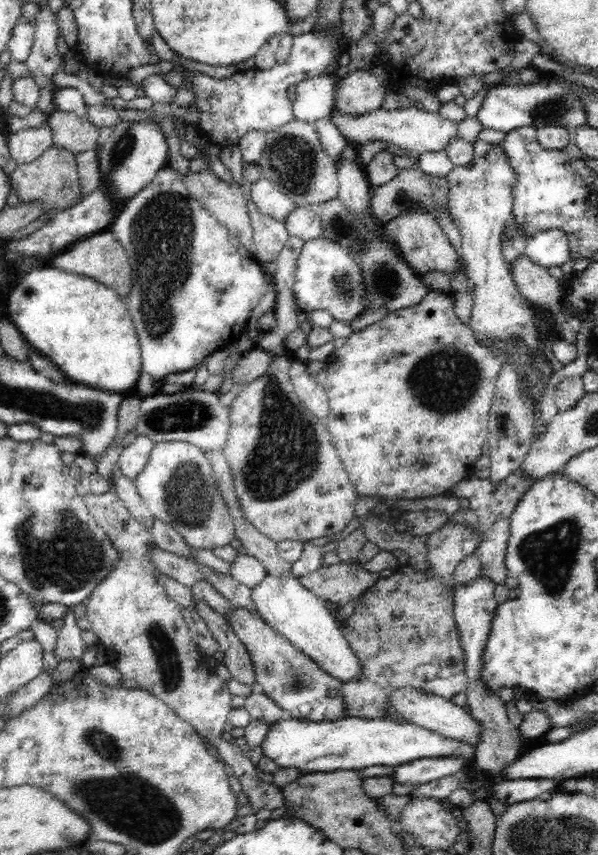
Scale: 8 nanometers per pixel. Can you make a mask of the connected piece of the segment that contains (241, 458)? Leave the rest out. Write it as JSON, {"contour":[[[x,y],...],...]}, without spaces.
{"contour":[[[289,236],[276,260],[278,268],[271,275],[271,282],[274,284],[277,296],[273,308],[277,323],[275,328],[264,332],[262,339],[255,343],[255,348],[270,352],[273,362],[268,368],[268,373],[262,374],[254,382],[243,385],[229,405],[229,429],[222,452],[234,478],[234,492],[239,502],[238,509],[244,511],[246,520],[249,520],[258,532],[263,532],[274,542],[314,540],[314,538],[342,532],[354,518],[357,498],[326,422],[316,417],[301,403],[293,390],[289,374],[294,358],[285,343],[289,334],[297,330],[296,315],[302,311],[295,301],[292,288],[295,284],[296,261],[301,255],[300,251],[304,243],[297,236]]]}

